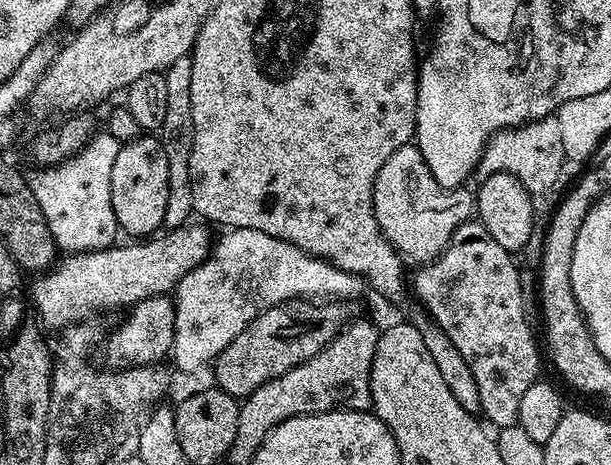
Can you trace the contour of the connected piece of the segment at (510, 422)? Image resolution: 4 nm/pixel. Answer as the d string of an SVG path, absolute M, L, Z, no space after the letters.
M467 223L454 233L453 244L437 259L429 262L426 273L430 278L422 295L427 305L429 316L438 322L442 330L456 343L456 349L468 363L476 379L478 394L482 400L481 412L486 413L485 420L491 421L498 429L507 429L518 424L520 403L524 391L539 380L544 365L544 357L538 354L540 337L534 334L534 325L530 322L530 313L526 310L526 293L522 290L522 277L514 266L515 258L500 243L486 235L486 230L478 223Z

